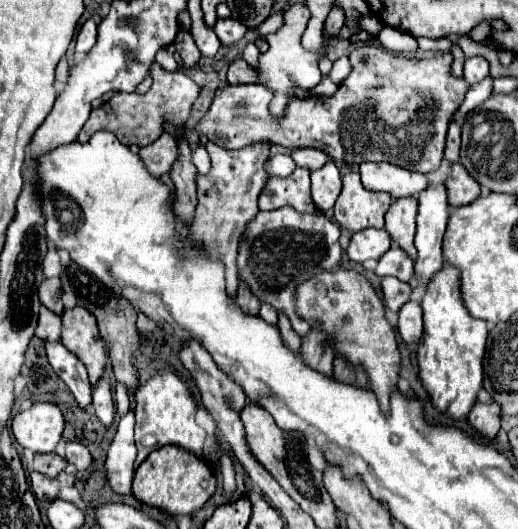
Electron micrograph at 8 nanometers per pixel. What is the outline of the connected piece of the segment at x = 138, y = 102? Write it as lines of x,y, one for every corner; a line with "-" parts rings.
158,63
152,65
150,77
154,79
154,83
146,95
118,93
108,103
104,103
100,109
92,109
90,119
84,123
84,127
78,135
78,141
84,143
84,141
88,141
88,137
92,133
106,129
106,131
112,131
124,143
136,143
136,145
144,147
144,145
154,143
164,133
166,123
184,125
188,115
190,115
190,109
200,93
200,87
180,69
174,73
168,73

